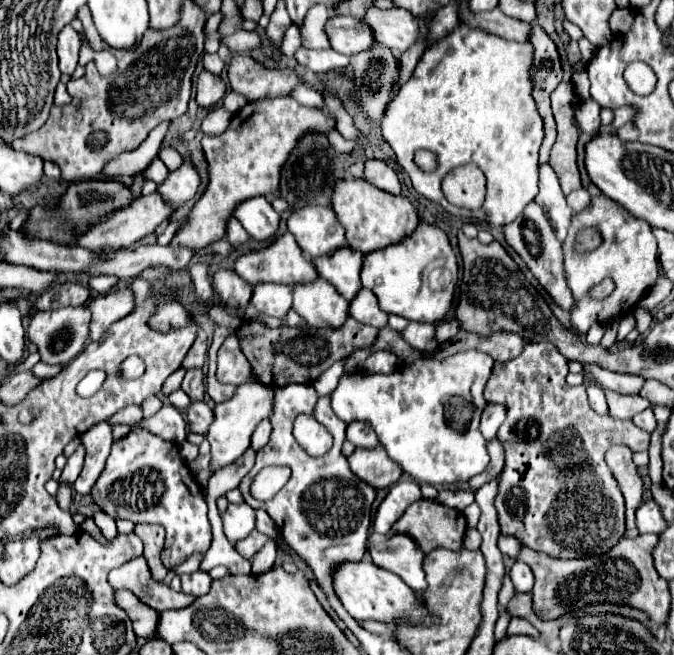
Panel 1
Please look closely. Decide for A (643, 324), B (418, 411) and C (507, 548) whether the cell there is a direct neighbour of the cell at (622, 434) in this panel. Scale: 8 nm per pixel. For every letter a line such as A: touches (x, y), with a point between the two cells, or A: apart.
A: apart
B: touches (485, 384)
C: touches (513, 538)

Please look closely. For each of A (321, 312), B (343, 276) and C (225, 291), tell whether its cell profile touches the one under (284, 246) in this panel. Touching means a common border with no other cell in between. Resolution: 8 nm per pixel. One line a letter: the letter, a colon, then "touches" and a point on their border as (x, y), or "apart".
A: touches (305, 282)
B: touches (315, 268)
C: touches (242, 278)

